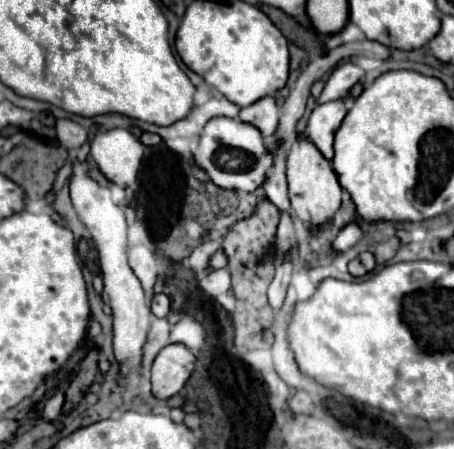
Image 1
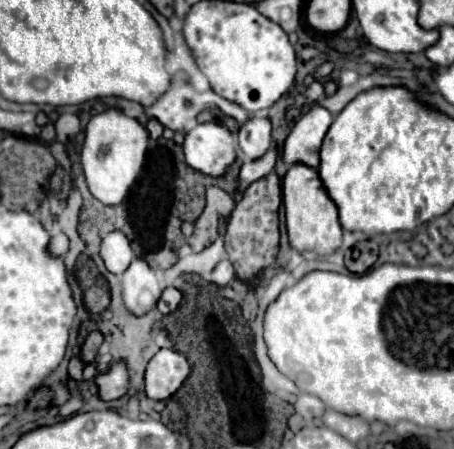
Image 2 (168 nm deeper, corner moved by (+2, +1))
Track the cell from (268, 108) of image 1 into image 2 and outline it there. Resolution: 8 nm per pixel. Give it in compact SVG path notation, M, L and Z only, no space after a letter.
M249 117L245 123L241 123L237 137L239 137L239 149L247 157L257 159L265 155L265 151L271 147L271 119Z

